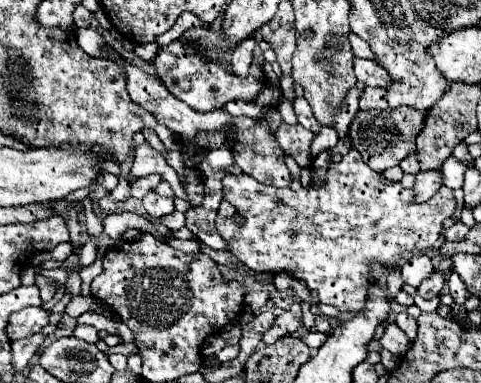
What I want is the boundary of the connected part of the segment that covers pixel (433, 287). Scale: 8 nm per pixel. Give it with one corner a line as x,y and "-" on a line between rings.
436,271
436,273
432,273
428,279
424,279
424,281
420,283
420,287
416,289
416,293
418,293
422,299
434,299
434,297
440,295
442,285
444,285
444,277
442,277
442,273

